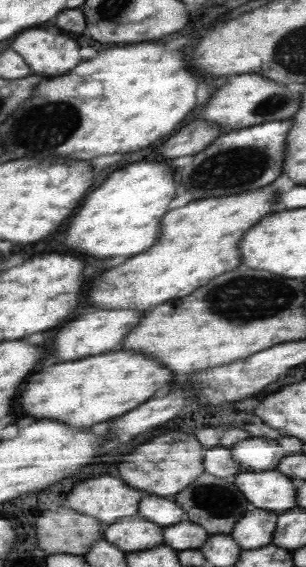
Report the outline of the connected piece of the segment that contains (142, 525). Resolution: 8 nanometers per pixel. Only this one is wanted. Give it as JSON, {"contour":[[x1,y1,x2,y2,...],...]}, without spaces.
{"contour":[[123,518,107,526,105,540,113,542,113,546,121,546,121,550,147,550,153,546,163,545,161,526,145,520,145,518]]}

